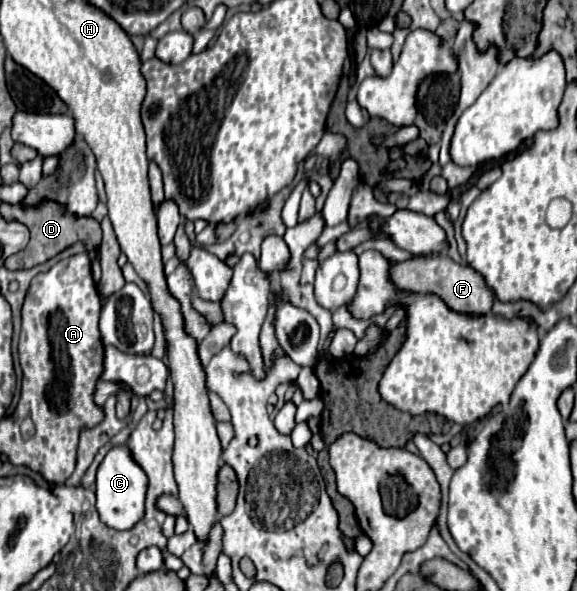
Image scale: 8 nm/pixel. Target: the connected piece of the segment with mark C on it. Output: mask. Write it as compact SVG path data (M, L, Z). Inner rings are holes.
M126 445L112 447L96 471L96 509L100 513L100 519L108 527L114 527L120 531L134 527L134 523L142 519L146 483L148 483L148 477L144 469L132 459L132 451Z

